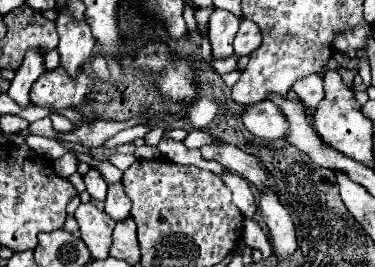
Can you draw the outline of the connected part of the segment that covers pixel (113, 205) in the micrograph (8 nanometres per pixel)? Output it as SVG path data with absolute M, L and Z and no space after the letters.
M114 183L108 187L108 197L104 201L104 211L114 221L124 221L130 217L130 199L122 191L122 183Z

